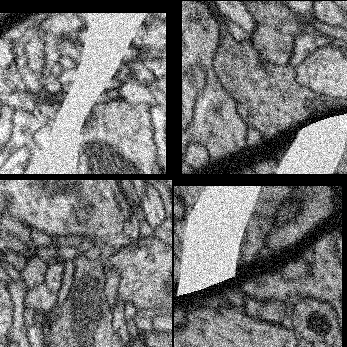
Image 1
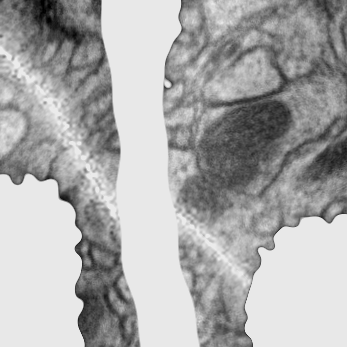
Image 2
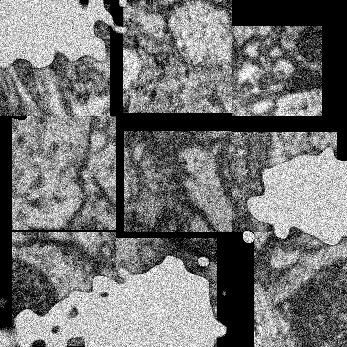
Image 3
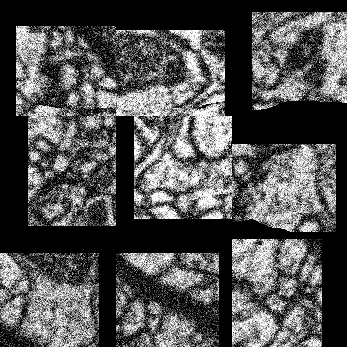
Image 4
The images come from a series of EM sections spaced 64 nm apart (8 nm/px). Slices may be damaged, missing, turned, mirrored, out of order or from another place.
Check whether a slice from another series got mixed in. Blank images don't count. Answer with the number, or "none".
3

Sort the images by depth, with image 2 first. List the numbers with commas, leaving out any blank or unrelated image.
2, 4, 1

